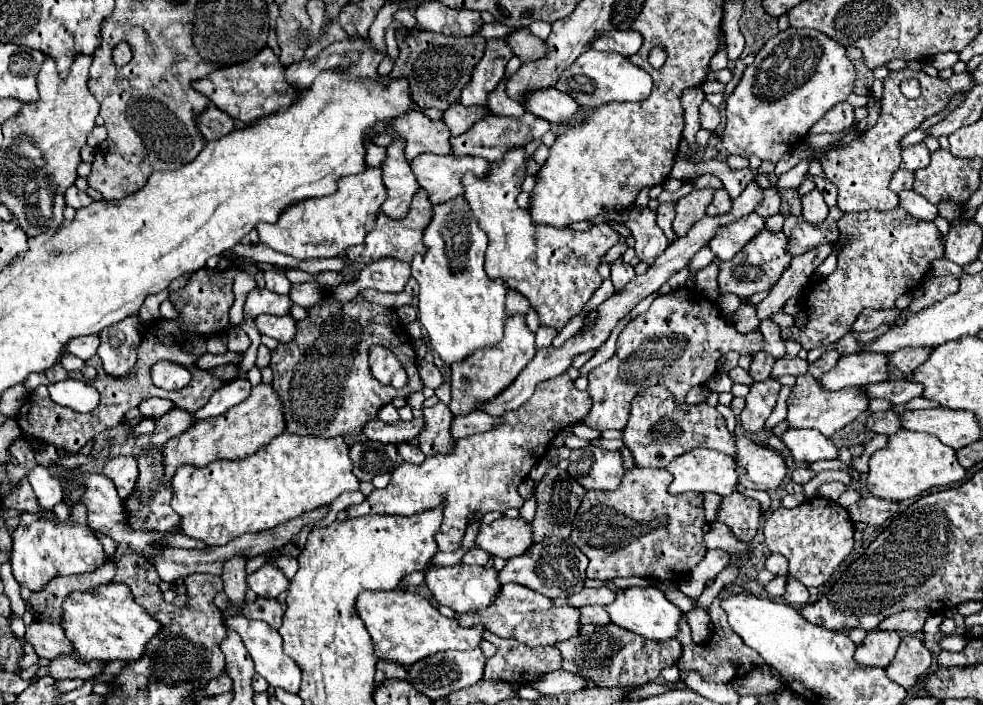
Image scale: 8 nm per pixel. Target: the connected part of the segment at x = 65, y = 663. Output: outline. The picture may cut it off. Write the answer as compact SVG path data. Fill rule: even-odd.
M58 656L56 660L50 662L50 676L54 680L88 680L98 676L98 672L102 672L108 664L90 664L90 660L78 660L78 656Z

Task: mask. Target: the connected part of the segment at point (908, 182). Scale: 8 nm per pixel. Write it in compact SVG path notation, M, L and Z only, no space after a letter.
M898 170L898 172L892 176L890 190L892 190L892 192L912 190L912 184L914 184L914 174L912 174L912 172L908 172L908 170Z

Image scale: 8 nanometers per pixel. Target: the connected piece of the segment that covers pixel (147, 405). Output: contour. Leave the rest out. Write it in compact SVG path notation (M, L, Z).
M148 398L148 400L142 400L138 408L144 418L160 418L166 412L170 412L174 408L174 404L166 398Z

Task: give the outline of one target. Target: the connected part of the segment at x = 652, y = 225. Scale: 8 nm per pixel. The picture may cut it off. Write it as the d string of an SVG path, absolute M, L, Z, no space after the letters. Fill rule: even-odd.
M648 208L608 212L606 218L620 222L620 224L626 224L632 230L632 236L636 240L636 246L634 246L636 256L638 256L638 260L646 262L648 266L652 266L654 260L668 246L664 232L656 224L656 214Z

